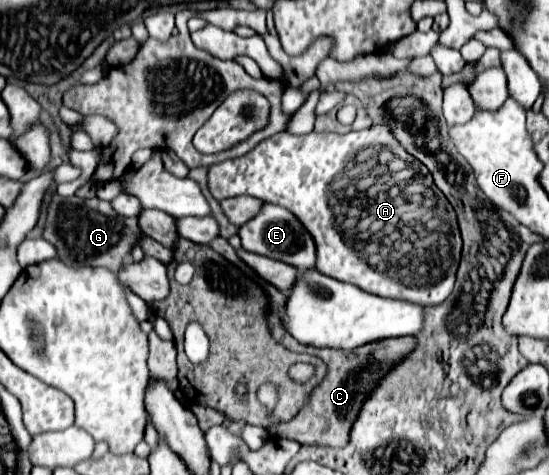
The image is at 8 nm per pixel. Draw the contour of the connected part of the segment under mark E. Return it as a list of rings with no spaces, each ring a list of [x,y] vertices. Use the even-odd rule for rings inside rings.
[[[270,203],[264,205],[262,211],[252,221],[240,227],[238,235],[242,239],[242,249],[250,253],[258,253],[258,255],[264,255],[276,261],[284,261],[304,271],[314,269],[316,265],[316,245],[314,245],[312,235],[306,231],[306,227],[302,227],[300,219],[292,211],[280,205],[270,205]]]

